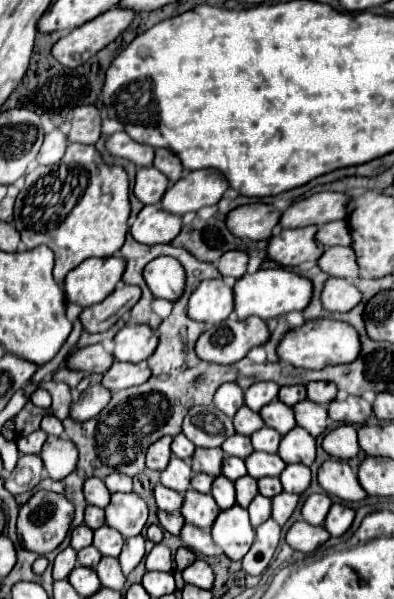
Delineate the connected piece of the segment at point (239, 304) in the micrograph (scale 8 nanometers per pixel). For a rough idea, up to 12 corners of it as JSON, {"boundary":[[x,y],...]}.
{"boundary":[[284,268],[244,274],[234,312],[268,320],[304,310],[312,282]]}

